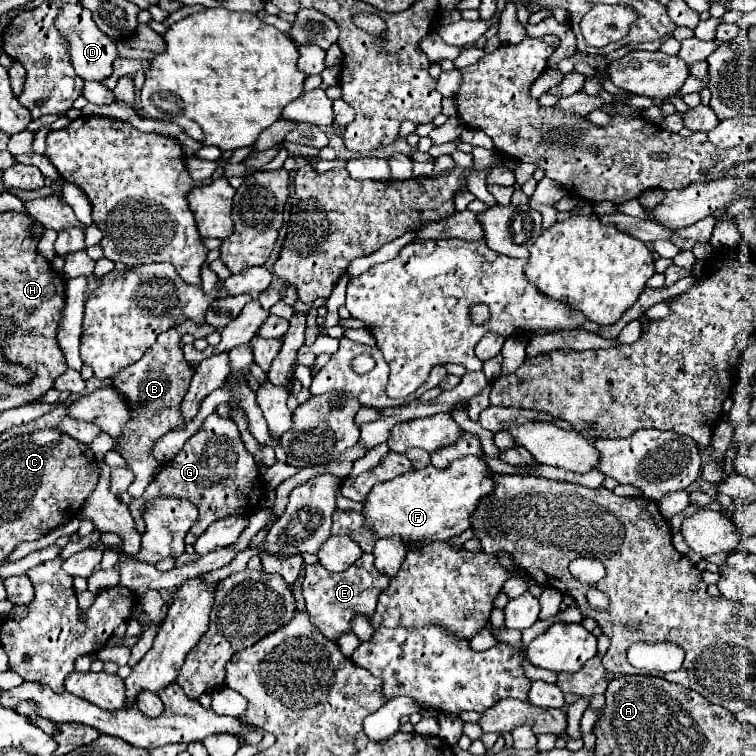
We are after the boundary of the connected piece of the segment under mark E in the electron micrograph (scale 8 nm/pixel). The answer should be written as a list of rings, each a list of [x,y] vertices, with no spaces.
[[[363,553],[361,559],[357,559],[357,563],[353,563],[347,571],[341,571],[341,573],[327,571],[319,563],[305,565],[303,597],[307,601],[309,619],[313,625],[317,625],[321,629],[321,633],[327,639],[337,639],[341,633],[351,629],[349,621],[355,613],[363,613],[369,617],[373,615],[373,611],[377,607],[377,597],[389,583],[391,583],[391,577],[381,575],[373,567],[373,555],[371,553]]]

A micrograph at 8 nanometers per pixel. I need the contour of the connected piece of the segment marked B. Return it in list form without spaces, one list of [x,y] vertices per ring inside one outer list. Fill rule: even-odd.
[[[191,319],[183,321],[181,325],[175,325],[167,331],[163,331],[157,341],[145,351],[145,355],[121,369],[115,377],[113,377],[113,385],[129,399],[129,405],[133,407],[135,411],[135,417],[131,423],[125,425],[125,431],[123,435],[119,437],[121,439],[121,455],[127,459],[129,467],[133,469],[135,473],[135,481],[133,485],[127,489],[131,497],[143,497],[145,493],[145,487],[153,481],[153,477],[157,475],[157,461],[151,457],[151,447],[153,443],[165,435],[167,431],[173,431],[181,425],[181,413],[179,413],[179,405],[189,389],[189,381],[193,377],[193,369],[185,363],[183,359],[183,349],[179,347],[181,343],[181,337],[185,333],[191,333],[191,335],[197,335],[197,337],[207,337],[211,333],[215,333],[215,329],[207,323],[199,325]],[[155,411],[161,411],[161,413],[155,413]]]

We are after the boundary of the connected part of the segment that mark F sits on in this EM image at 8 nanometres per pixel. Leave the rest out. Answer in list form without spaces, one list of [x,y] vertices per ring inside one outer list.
[[[465,457],[445,469],[427,465],[393,481],[377,483],[365,501],[363,515],[377,537],[399,535],[407,545],[447,541],[469,529],[469,519],[479,499],[489,495],[489,491],[493,491],[493,471],[489,465],[479,457]]]

